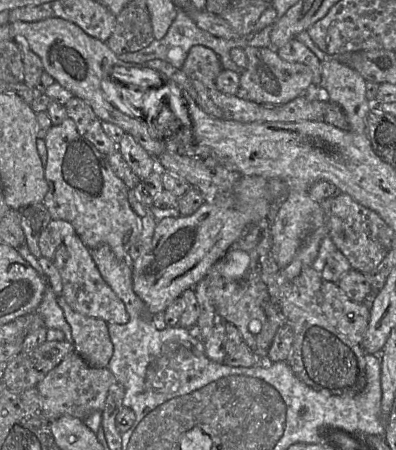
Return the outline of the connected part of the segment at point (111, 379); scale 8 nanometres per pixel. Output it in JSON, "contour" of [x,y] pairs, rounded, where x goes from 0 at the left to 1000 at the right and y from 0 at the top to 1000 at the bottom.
{"contour":[[[189,780],[162,798],[91,856],[109,916],[124,936],[172,922],[212,936],[245,913],[258,913],[278,860],[295,851],[285,829],[268,818],[230,816]]]}

